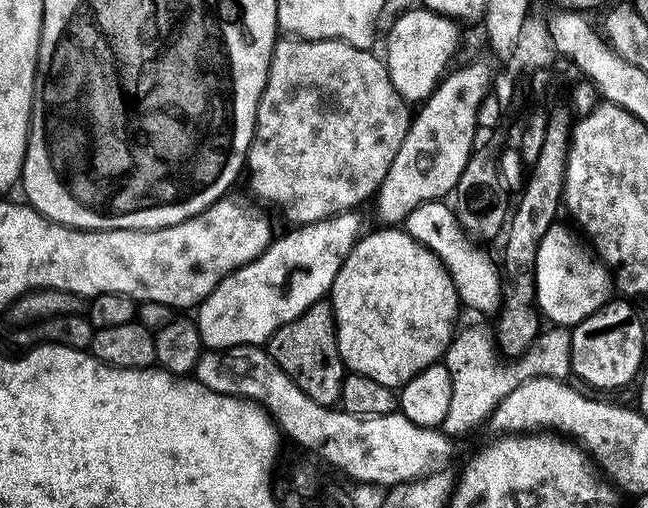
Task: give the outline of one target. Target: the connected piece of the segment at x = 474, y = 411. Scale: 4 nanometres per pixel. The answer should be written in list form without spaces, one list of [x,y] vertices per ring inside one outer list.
[[[474,324],[462,333],[459,331],[444,359],[451,376],[451,404],[443,429],[462,434],[483,421],[485,423],[501,402],[537,377],[565,379],[571,373],[572,333],[564,326],[552,326],[549,329],[541,331],[535,345],[517,358],[510,359],[500,351],[495,333],[489,325]]]

